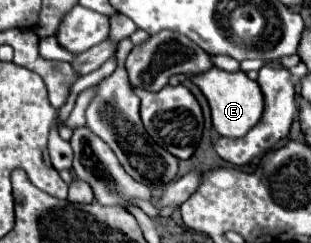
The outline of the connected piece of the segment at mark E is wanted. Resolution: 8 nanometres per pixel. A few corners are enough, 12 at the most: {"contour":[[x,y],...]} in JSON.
{"contour":[[244,71],[192,75],[220,135],[242,137],[260,121],[264,97]]}

